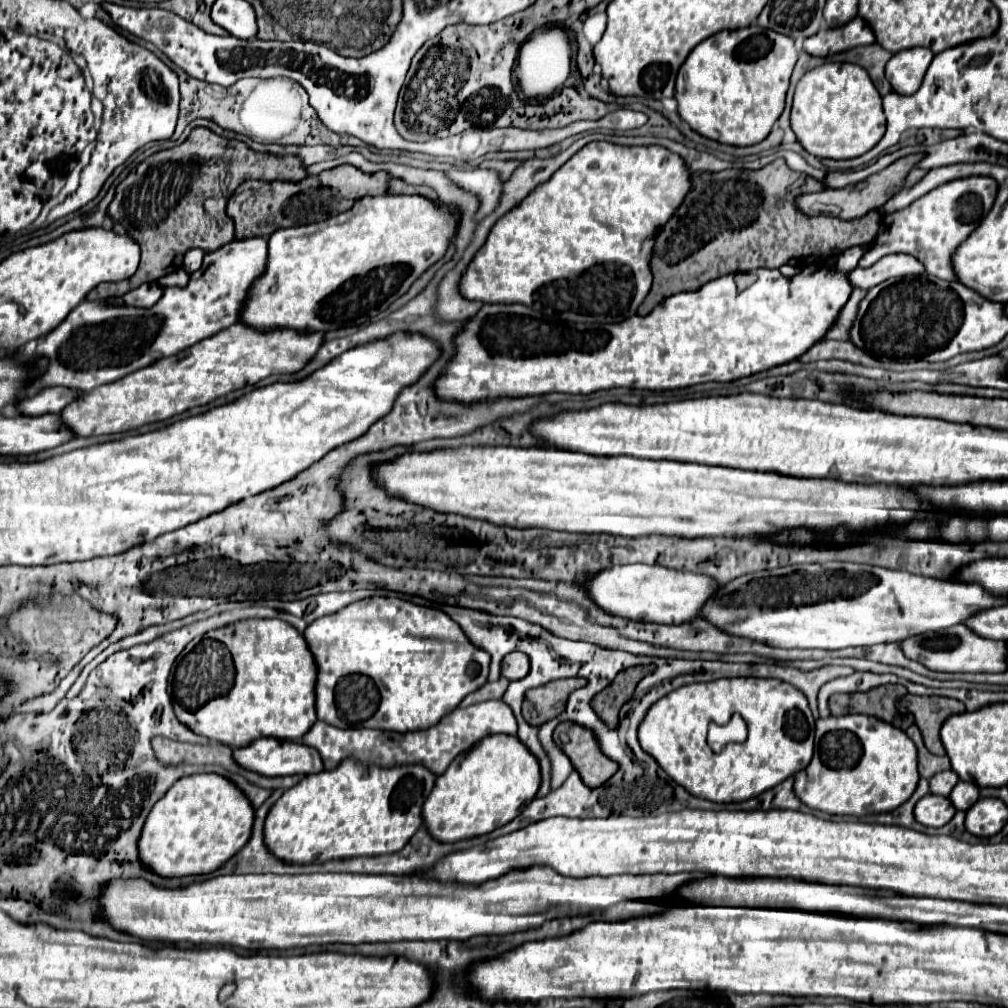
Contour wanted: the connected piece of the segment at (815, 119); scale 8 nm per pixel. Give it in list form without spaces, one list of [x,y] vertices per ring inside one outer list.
[[[826,62],[808,70],[794,92],[792,130],[816,158],[856,158],[872,150],[886,132],[882,98],[868,72],[850,62]]]

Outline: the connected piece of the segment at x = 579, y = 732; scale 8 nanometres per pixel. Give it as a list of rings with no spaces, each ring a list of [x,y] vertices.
[[[564,722],[556,734],[558,734],[556,736],[558,744],[572,760],[584,784],[592,788],[602,786],[612,774],[618,772],[618,764],[614,760],[608,760],[608,756],[600,752],[600,744],[592,730],[580,724]]]

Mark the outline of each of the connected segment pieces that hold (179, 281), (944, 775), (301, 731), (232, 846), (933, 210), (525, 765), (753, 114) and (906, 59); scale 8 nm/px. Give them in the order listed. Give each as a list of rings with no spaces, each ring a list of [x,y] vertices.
[[[178,268],[160,278],[158,283],[161,286],[186,286],[188,284],[188,273],[183,268]]]
[[[946,770],[946,772],[940,772],[936,776],[932,776],[930,780],[930,792],[932,794],[940,794],[940,796],[950,796],[952,788],[958,784],[958,774],[954,770]]]
[[[240,620],[208,636],[226,644],[236,664],[236,680],[228,696],[208,700],[204,708],[188,712],[176,704],[176,716],[192,732],[232,748],[248,746],[262,736],[300,740],[316,722],[316,676],[318,668],[304,636],[284,620]]]
[[[220,774],[184,776],[148,814],[140,836],[140,858],[160,876],[210,874],[244,848],[252,824],[254,808],[234,782]]]
[[[968,176],[930,190],[904,210],[884,214],[874,244],[858,262],[860,268],[870,268],[886,254],[904,252],[918,258],[926,266],[926,274],[932,274],[942,280],[956,280],[956,272],[952,270],[952,256],[956,248],[976,230],[980,220],[992,210],[996,194],[998,184],[994,178]]]
[[[486,736],[472,750],[462,752],[444,774],[436,778],[436,786],[432,794],[424,802],[424,826],[428,832],[440,842],[456,842],[470,836],[488,834],[494,828],[500,828],[514,820],[540,790],[540,764],[532,752],[528,752],[526,744],[520,744],[516,736]]]
[[[756,24],[740,30],[722,30],[700,42],[682,64],[676,80],[678,114],[682,116],[682,120],[690,124],[692,130],[696,130],[706,138],[732,146],[758,144],[770,134],[772,126],[784,112],[786,92],[796,60],[798,50],[794,42],[780,32],[772,32]]]
[[[922,46],[896,52],[886,64],[886,78],[898,94],[914,94],[920,88],[932,58],[934,54]]]

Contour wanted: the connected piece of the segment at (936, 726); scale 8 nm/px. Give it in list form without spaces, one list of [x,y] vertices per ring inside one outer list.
[[[908,696],[908,700],[908,710],[916,716],[916,726],[922,732],[926,748],[936,756],[944,756],[946,750],[940,740],[940,728],[948,716],[964,712],[964,704],[942,696]]]

